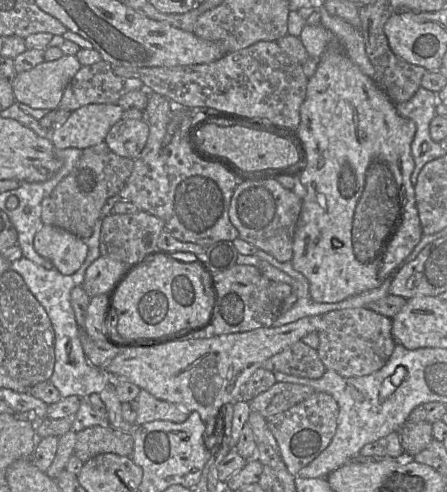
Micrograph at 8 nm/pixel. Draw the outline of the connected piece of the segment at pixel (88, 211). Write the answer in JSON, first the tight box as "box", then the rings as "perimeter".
{"box":[41,142,134,239],"perimeter":[[[105,142],[82,150],[72,171],[41,202],[41,220],[87,239],[93,232],[106,201],[119,193],[132,173],[134,159],[115,154]]]}

